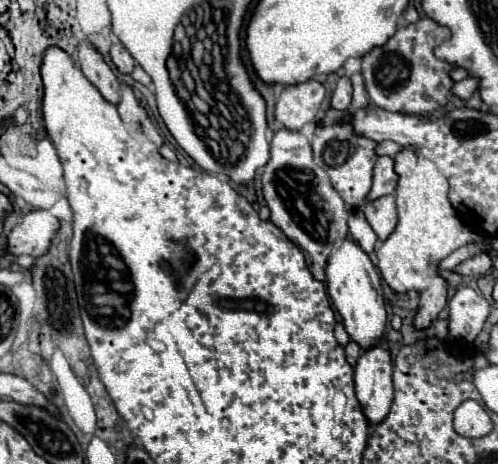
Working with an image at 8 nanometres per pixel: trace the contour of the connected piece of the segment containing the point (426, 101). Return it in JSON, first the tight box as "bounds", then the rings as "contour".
{"bounds":[362,16,454,114],"contour":[[[424,16],[414,24],[400,26],[384,46],[376,46],[364,54],[362,76],[370,100],[378,108],[402,114],[430,114],[438,108],[444,108],[454,86],[454,80],[450,78],[450,70],[454,70],[454,66],[436,58],[434,48],[448,38],[450,30],[446,26],[440,26]]]}

